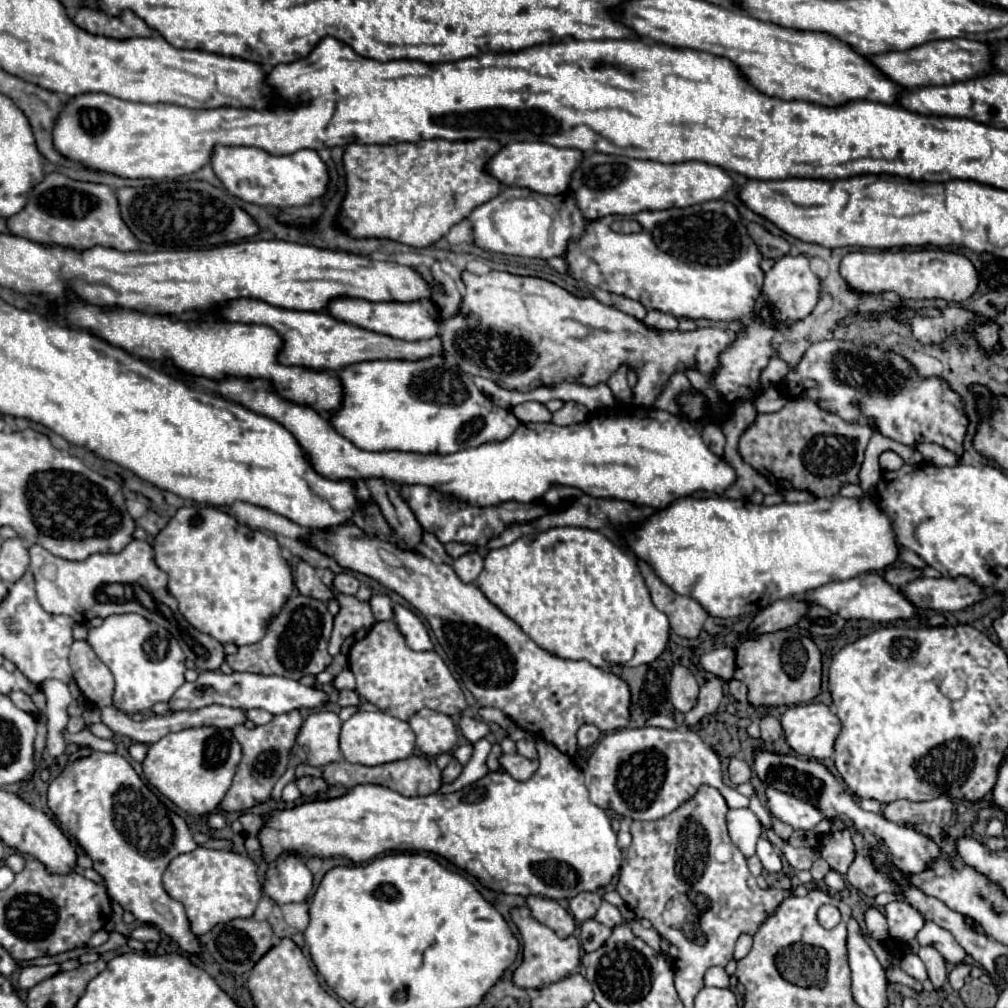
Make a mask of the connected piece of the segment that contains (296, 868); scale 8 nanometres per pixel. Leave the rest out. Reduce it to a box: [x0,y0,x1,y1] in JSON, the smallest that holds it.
[262,855,312,903]

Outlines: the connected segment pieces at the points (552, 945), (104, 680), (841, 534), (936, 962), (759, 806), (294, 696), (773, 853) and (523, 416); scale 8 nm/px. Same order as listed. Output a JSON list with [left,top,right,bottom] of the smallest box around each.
[[510,907,580,989],[70,641,116,707],[624,495,900,619],[918,947,946,989],[750,797,770,827],[170,671,330,715],[756,837,782,873],[512,401,552,423]]

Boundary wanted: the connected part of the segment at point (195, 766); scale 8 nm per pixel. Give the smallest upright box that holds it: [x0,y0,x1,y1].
[142,727,240,817]

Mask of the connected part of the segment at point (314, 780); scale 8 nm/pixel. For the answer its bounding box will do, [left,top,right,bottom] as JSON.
[296,777,328,797]

